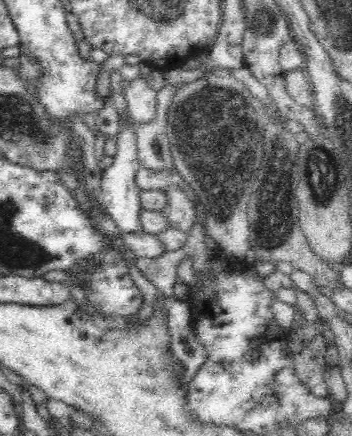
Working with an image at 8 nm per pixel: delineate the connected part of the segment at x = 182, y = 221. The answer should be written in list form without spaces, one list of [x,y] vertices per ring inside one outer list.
[[[179,186],[166,188],[162,192],[166,197],[166,204],[159,210],[160,214],[168,221],[170,227],[182,229],[187,234],[194,216],[198,214],[194,210],[195,204]]]

